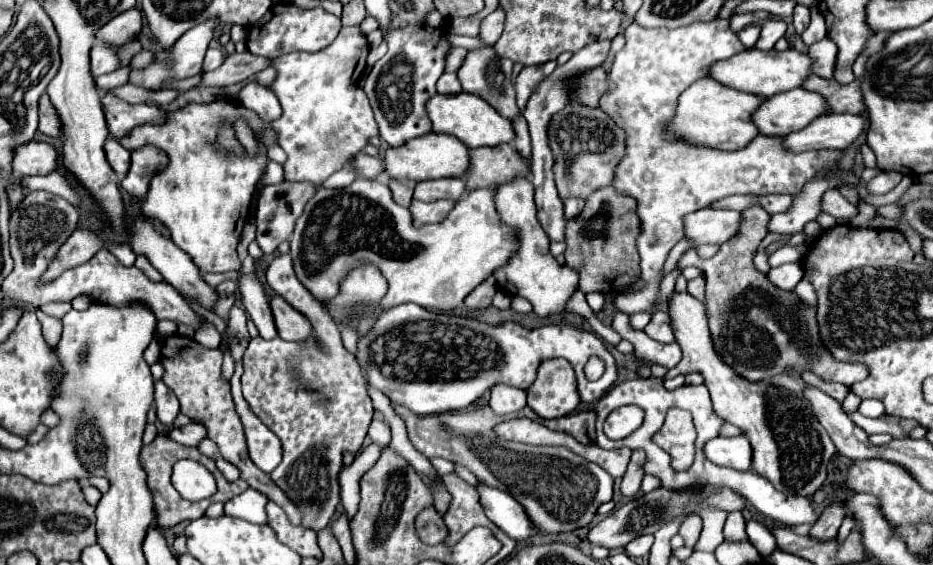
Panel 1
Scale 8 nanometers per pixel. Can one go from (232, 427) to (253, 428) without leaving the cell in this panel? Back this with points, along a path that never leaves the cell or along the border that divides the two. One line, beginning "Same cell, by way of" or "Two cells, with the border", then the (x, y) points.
Two cells, with the border (230, 381), (231, 394), (236, 411), (244, 427), (248, 454), (252, 462), (262, 472), (270, 475)

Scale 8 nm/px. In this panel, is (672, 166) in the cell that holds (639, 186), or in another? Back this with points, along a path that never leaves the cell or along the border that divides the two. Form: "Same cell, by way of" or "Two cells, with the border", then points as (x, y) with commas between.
Same cell, by way of (660, 184)

